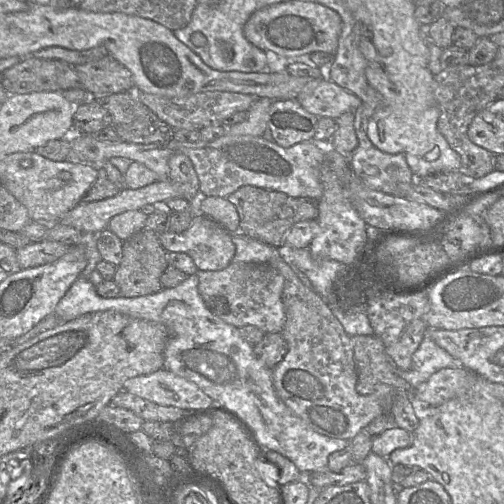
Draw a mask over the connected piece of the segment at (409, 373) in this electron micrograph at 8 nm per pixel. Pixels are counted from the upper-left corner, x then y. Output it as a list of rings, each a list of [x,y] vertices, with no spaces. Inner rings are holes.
[[[425,332],[421,344],[412,356],[410,369],[398,369],[398,374],[409,383],[413,391],[437,371],[443,368],[457,367],[461,367],[460,364],[444,349],[426,336]]]

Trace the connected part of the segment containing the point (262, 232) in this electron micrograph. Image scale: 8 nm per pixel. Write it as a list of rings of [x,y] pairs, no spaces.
[[[246,185],[240,187],[226,198],[237,209],[240,222],[239,232],[250,238],[280,248],[285,244],[287,233],[295,223],[293,219],[286,217],[283,212],[288,197],[289,196],[282,192]]]

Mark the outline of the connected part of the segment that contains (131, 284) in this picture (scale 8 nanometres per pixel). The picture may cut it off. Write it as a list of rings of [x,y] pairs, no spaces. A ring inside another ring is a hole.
[[[146,228],[123,241],[122,258],[113,278],[120,289],[120,296],[138,297],[160,291],[160,278],[168,266],[167,254],[168,251],[161,244],[158,234]]]

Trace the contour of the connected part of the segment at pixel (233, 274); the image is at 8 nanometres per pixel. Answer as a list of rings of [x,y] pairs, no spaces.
[[[232,261],[222,270],[198,270],[196,274],[199,293],[214,315],[236,327],[254,325],[265,333],[281,333],[286,321],[282,299],[284,278],[271,265]]]

